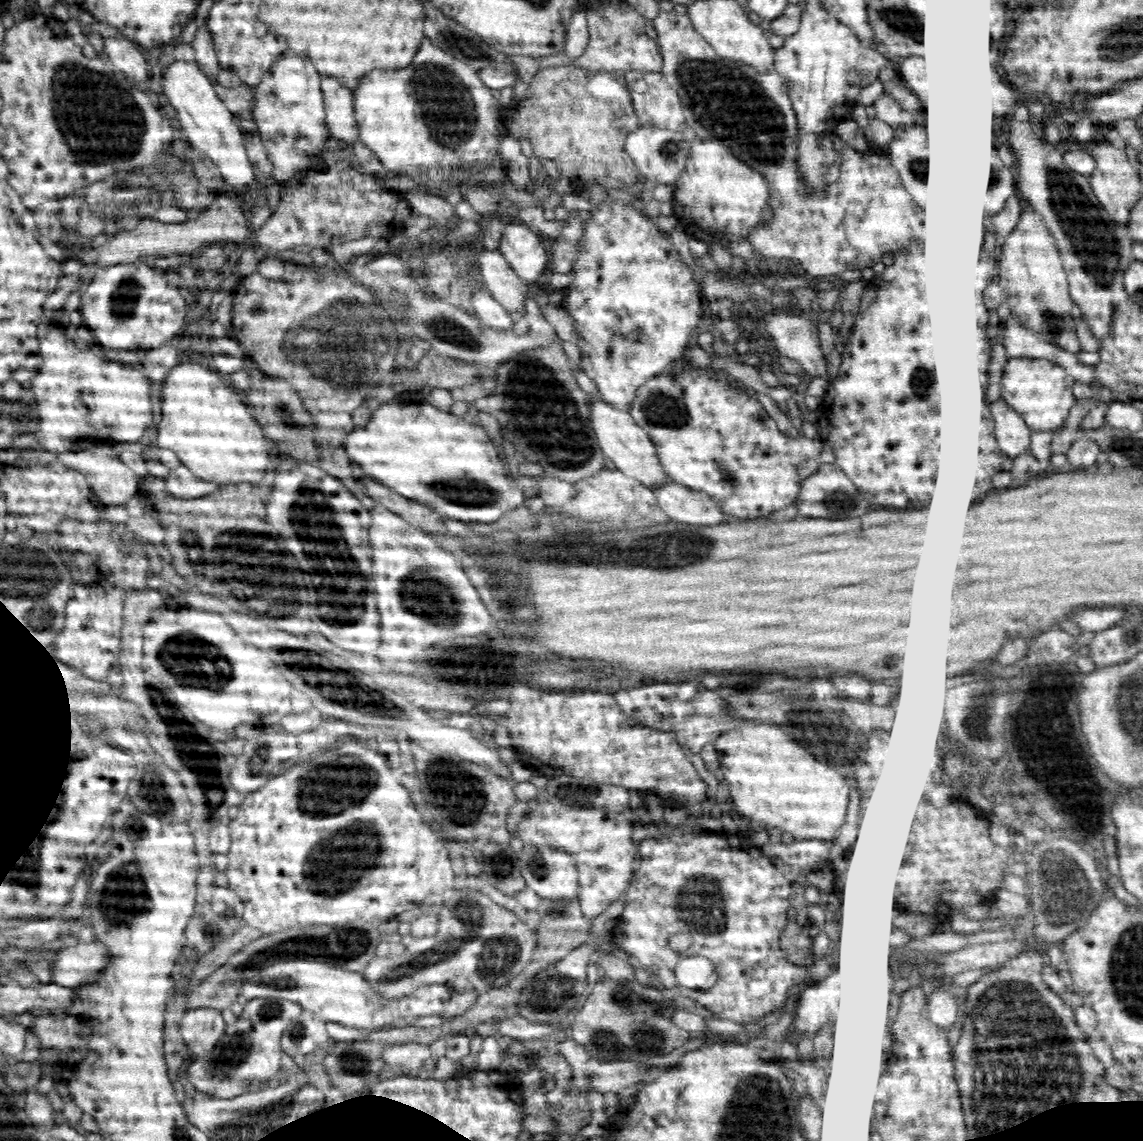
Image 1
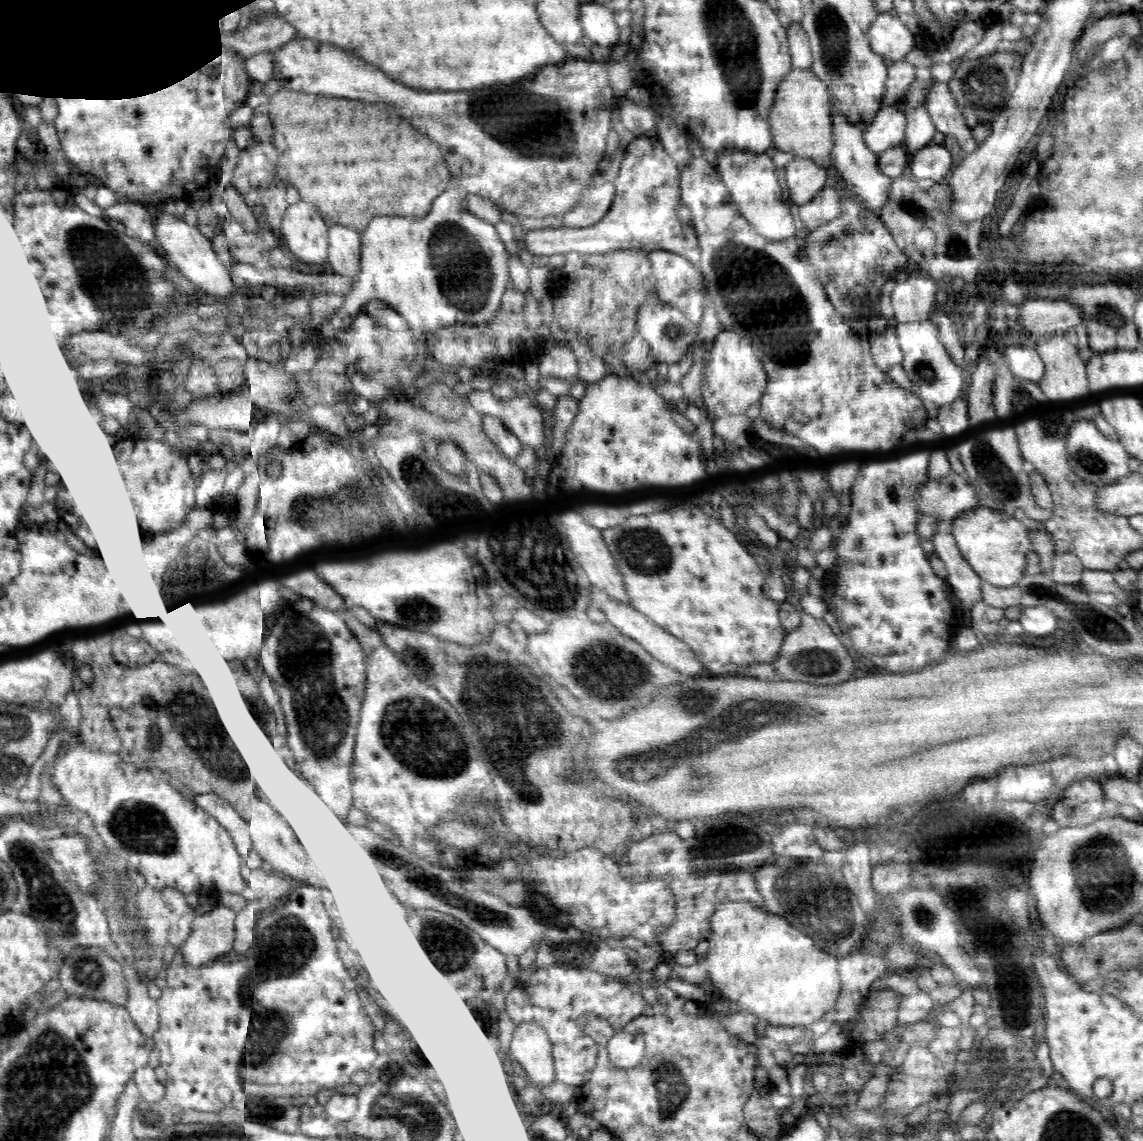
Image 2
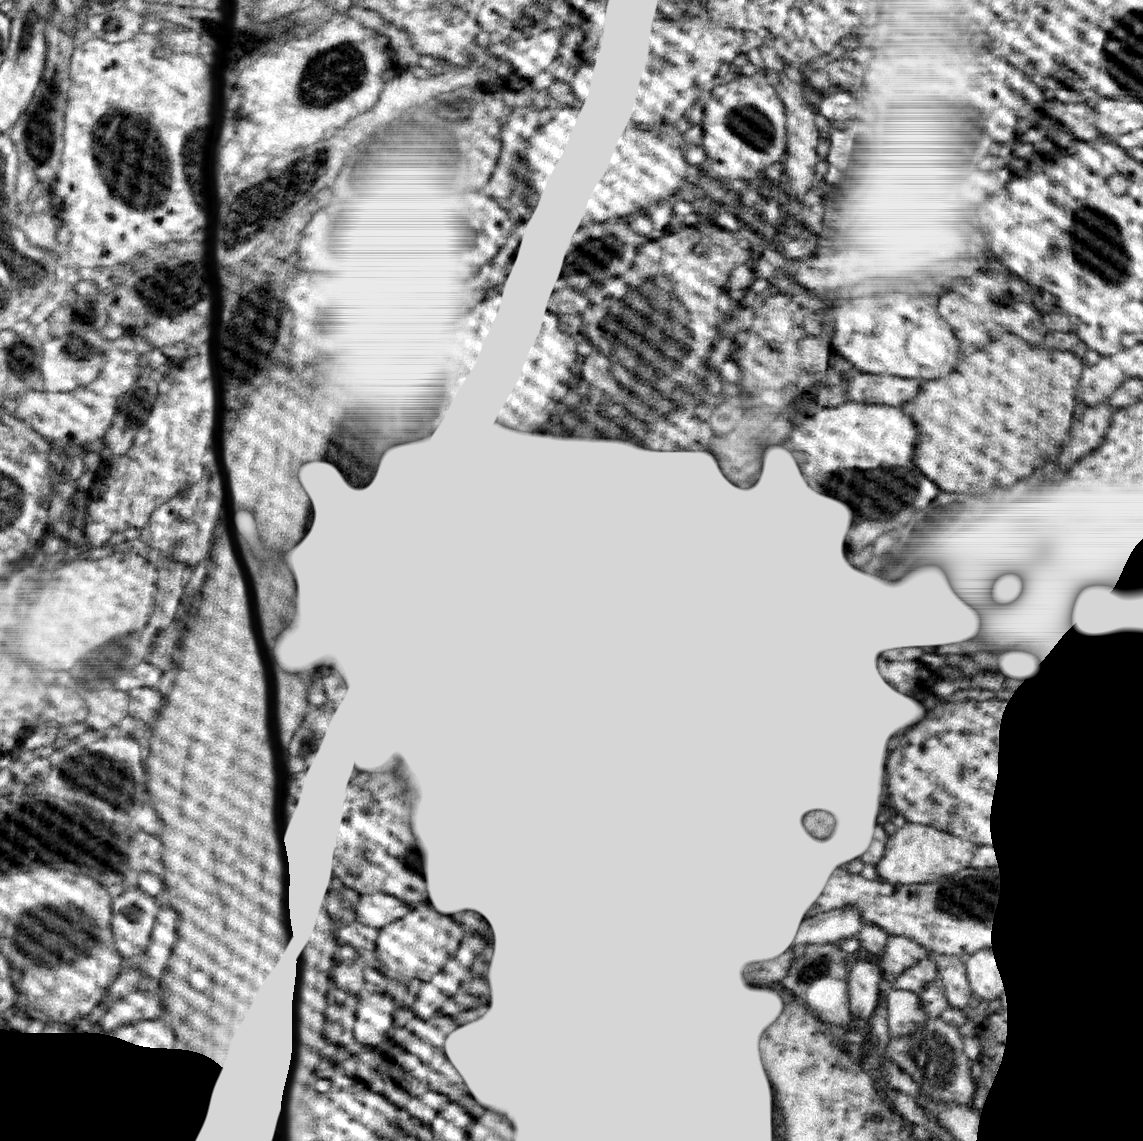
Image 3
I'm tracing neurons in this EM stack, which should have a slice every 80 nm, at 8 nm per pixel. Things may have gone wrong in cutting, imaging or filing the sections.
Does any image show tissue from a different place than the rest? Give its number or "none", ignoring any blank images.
none

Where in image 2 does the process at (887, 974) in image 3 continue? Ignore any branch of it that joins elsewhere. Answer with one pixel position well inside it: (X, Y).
(888, 128)

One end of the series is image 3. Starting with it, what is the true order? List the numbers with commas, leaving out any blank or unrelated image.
3, 1, 2

